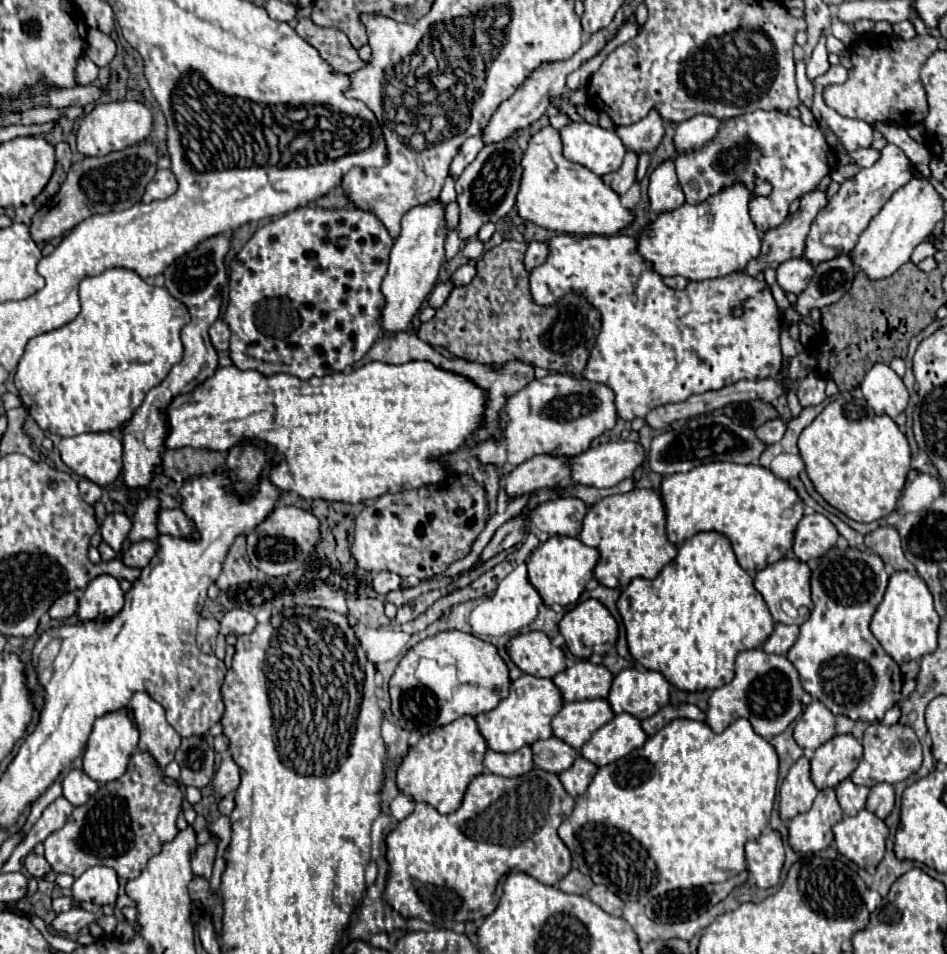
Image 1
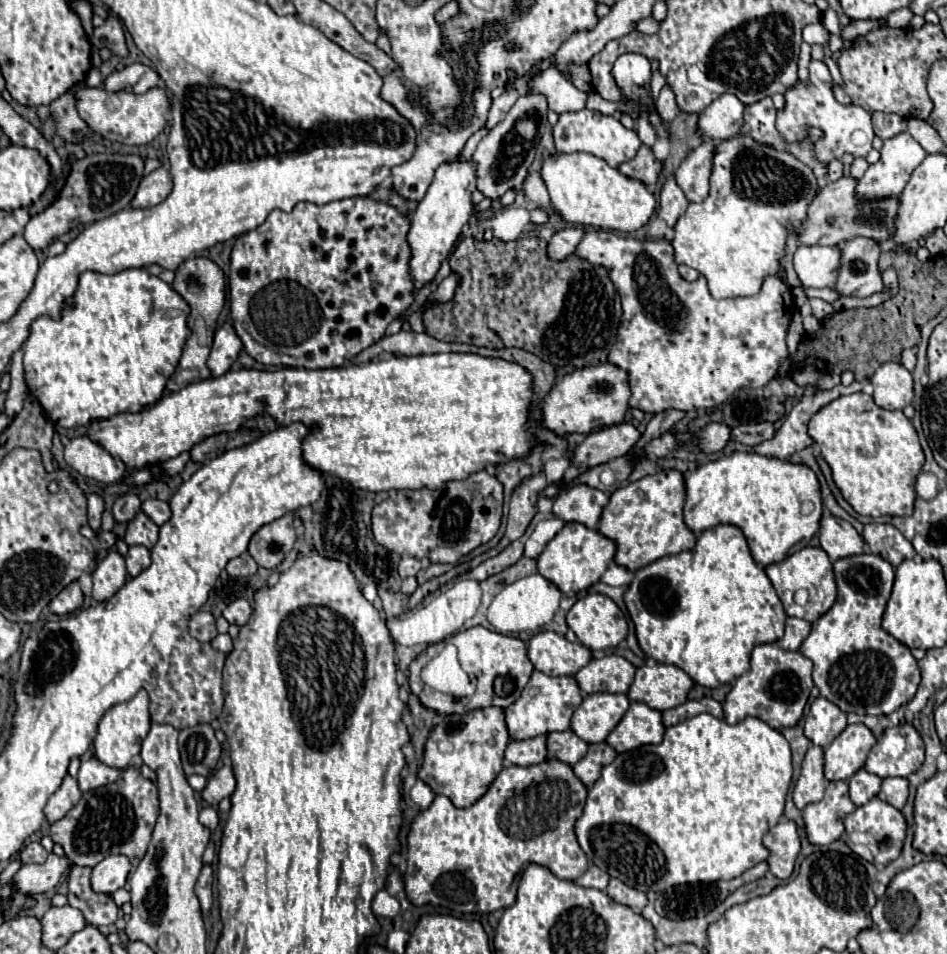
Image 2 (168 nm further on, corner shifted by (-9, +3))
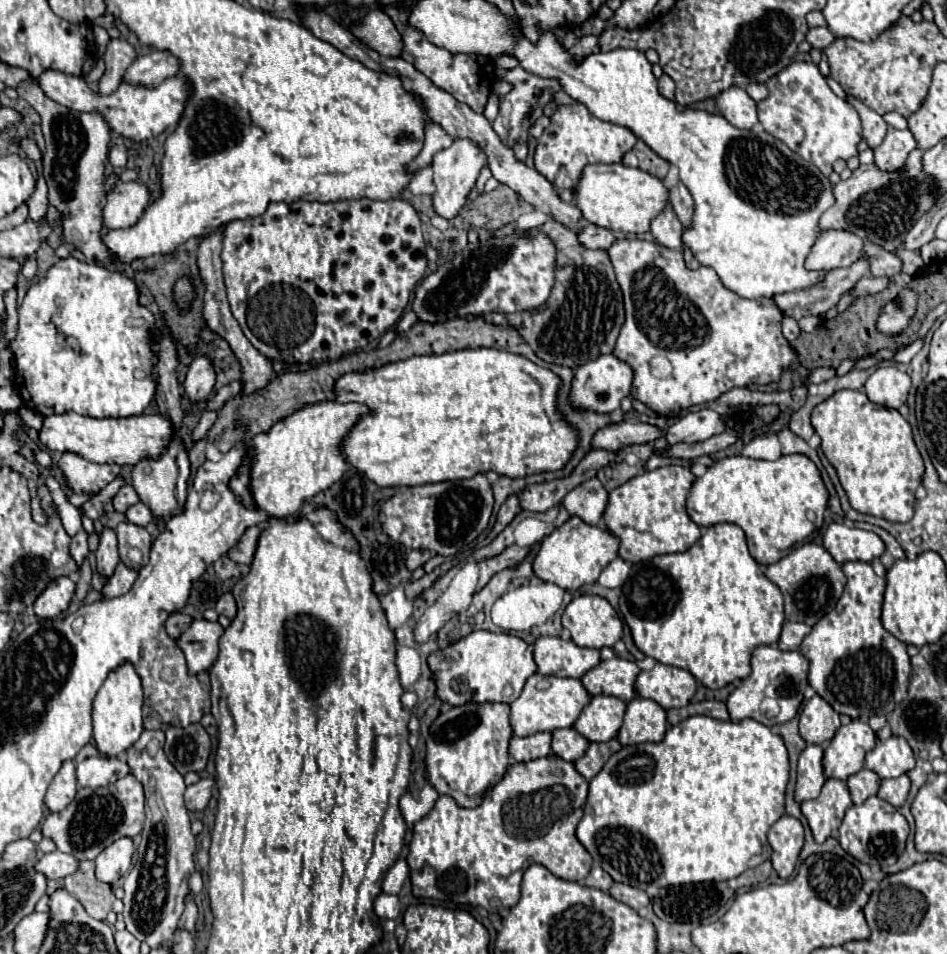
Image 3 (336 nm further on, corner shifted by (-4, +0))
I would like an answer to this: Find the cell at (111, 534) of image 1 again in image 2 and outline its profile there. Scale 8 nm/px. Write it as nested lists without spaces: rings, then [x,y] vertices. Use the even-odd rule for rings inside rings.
[[[128,493],[128,495],[122,495],[114,501],[114,507],[112,507],[112,513],[114,513],[114,519],[118,523],[128,523],[130,519],[134,519],[134,515],[140,511],[140,499],[138,495],[134,493]]]

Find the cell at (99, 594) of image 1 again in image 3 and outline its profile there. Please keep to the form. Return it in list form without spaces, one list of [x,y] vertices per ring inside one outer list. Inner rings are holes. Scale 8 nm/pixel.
[[[103,530],[101,532],[101,542],[99,542],[99,548],[97,548],[95,556],[97,556],[97,572],[103,578],[109,578],[109,574],[113,574],[113,570],[119,564],[117,536],[115,536],[113,530]]]

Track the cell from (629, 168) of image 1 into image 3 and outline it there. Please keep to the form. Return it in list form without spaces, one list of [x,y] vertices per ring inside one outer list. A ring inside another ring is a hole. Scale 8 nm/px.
[[[637,140],[637,144],[633,146],[633,150],[629,150],[629,154],[625,154],[623,158],[625,166],[633,166],[639,170],[645,170],[649,174],[653,174],[655,178],[663,180],[669,168],[669,162],[659,158],[643,140]]]

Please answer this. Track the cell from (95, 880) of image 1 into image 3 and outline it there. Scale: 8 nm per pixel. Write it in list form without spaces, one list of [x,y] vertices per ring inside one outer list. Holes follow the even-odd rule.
[[[121,838],[107,846],[95,860],[97,880],[105,884],[117,884],[117,880],[129,870],[133,852],[135,848],[131,838]]]

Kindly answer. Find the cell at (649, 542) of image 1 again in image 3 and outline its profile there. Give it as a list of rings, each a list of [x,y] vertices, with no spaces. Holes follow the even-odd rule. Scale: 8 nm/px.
[[[663,466],[653,472],[643,472],[609,492],[603,522],[607,530],[619,538],[619,556],[623,560],[635,564],[657,554],[685,552],[699,540],[701,530],[685,510],[685,498],[693,480],[695,476],[685,466]]]

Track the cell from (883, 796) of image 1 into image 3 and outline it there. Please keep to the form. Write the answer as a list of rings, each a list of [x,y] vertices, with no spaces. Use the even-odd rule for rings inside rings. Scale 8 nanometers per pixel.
[[[903,774],[899,778],[889,778],[889,780],[883,780],[881,782],[881,788],[877,792],[877,796],[885,802],[889,802],[891,806],[899,808],[905,800],[907,800],[907,794],[909,794],[909,778]]]

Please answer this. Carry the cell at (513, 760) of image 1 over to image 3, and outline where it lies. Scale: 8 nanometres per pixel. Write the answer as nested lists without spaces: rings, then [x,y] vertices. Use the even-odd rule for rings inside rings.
[[[539,732],[531,734],[525,738],[511,738],[509,744],[509,756],[517,762],[531,762],[543,756],[551,754],[551,734],[549,732]]]

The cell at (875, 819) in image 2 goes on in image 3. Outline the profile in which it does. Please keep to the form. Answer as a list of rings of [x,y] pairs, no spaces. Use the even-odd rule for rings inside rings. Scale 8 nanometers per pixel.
[[[877,796],[867,798],[861,806],[851,806],[845,812],[843,824],[839,827],[838,841],[847,852],[858,860],[871,864],[871,858],[879,862],[879,868],[895,864],[905,850],[905,840],[909,834],[909,824],[901,812]]]

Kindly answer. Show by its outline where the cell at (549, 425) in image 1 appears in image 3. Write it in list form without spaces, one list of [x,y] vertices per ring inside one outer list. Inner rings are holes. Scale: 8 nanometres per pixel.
[[[613,354],[591,360],[575,370],[569,400],[575,410],[597,410],[597,414],[611,414],[619,408],[621,400],[629,396],[629,388],[633,382],[633,370],[629,364],[617,360]]]

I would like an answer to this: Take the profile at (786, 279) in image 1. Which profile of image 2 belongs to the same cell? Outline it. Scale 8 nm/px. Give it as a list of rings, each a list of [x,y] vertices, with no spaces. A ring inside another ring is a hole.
[[[800,245],[794,267],[804,287],[834,287],[840,269],[840,249],[826,245]]]

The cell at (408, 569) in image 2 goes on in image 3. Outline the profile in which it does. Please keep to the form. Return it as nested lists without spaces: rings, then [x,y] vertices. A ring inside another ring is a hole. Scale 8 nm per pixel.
[[[411,550],[407,554],[407,558],[405,558],[405,566],[407,566],[409,572],[413,572],[415,568],[423,566],[429,558],[431,558],[431,552],[429,550]]]

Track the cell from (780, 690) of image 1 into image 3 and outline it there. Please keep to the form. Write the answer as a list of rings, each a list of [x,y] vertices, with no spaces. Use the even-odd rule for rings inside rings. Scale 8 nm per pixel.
[[[757,646],[753,656],[751,656],[751,668],[753,672],[741,680],[741,684],[729,694],[727,698],[727,710],[733,722],[741,722],[745,718],[759,720],[765,726],[775,726],[775,724],[785,724],[797,716],[797,710],[803,702],[803,692],[807,688],[807,672],[809,672],[809,662],[803,654],[795,652],[783,652],[773,646]],[[763,698],[775,698],[781,706],[779,716],[767,718],[759,712],[759,704]]]

